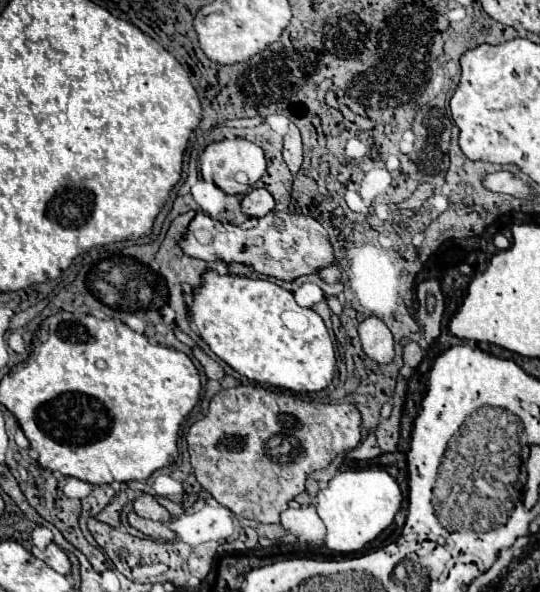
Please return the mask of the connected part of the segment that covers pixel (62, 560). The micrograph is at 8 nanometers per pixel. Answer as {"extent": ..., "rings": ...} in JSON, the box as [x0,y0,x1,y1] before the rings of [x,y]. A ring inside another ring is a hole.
{"extent":[32,544,70,574],"rings":[[[48,544],[46,550],[36,550],[36,548],[32,548],[32,554],[34,554],[36,558],[44,560],[50,568],[54,568],[54,570],[60,572],[60,574],[68,574],[68,572],[70,572],[70,560],[68,560],[68,556],[66,556],[56,544]]]}

